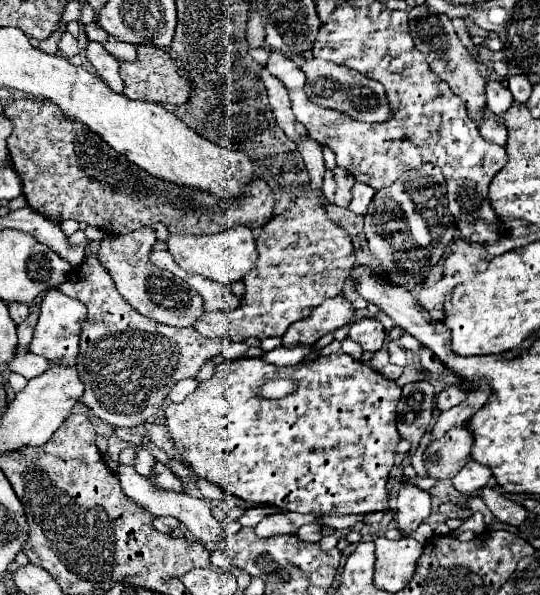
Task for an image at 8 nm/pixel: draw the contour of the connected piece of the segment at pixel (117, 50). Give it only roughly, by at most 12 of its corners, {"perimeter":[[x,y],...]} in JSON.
{"perimeter":[[107,36],[103,48],[117,60],[135,60],[135,44]]}

